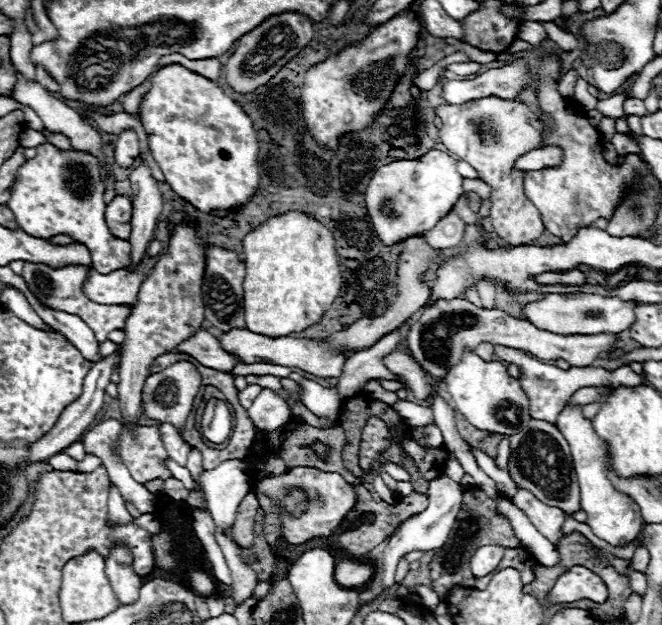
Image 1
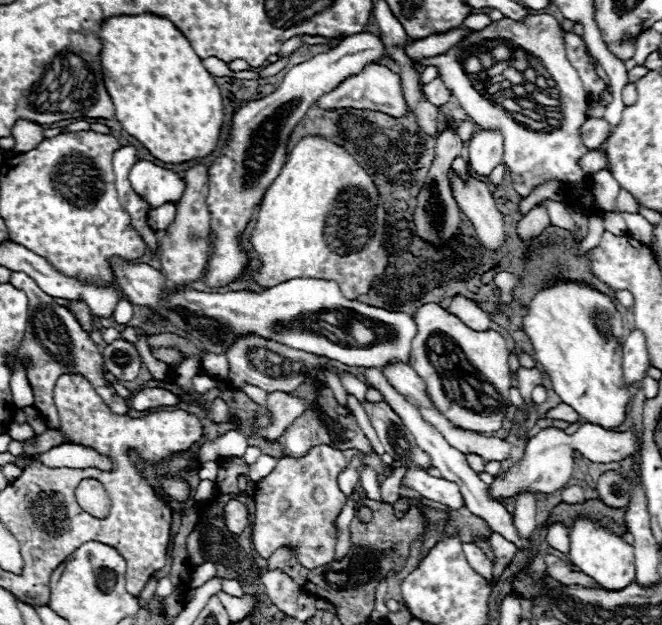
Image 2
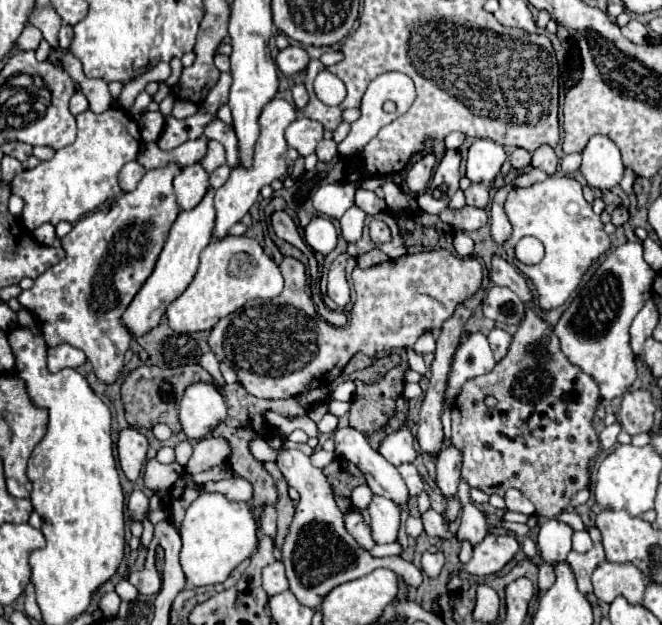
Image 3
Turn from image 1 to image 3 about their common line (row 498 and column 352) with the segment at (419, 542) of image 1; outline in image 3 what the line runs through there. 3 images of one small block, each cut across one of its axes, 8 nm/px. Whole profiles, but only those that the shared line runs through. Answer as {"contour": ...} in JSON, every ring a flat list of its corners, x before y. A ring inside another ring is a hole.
{"contour":[[350,426,340,428,334,432,334,444,338,456,344,456,364,472,374,494,390,498,400,506,408,504,406,484,400,478,396,466,392,466,380,452,376,452,362,432]]}

